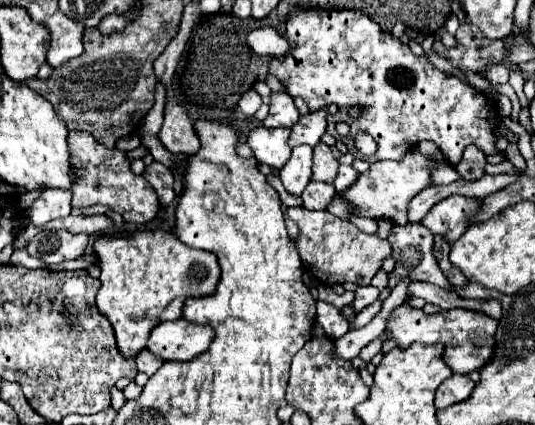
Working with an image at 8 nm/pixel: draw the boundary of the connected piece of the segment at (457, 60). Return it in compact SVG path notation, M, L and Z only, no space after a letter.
M462 23L456 31L456 47L446 47L440 39L434 41L434 49L444 55L458 69L472 69L480 75L488 65L500 65L506 61L506 45L502 39L484 37L472 23Z

